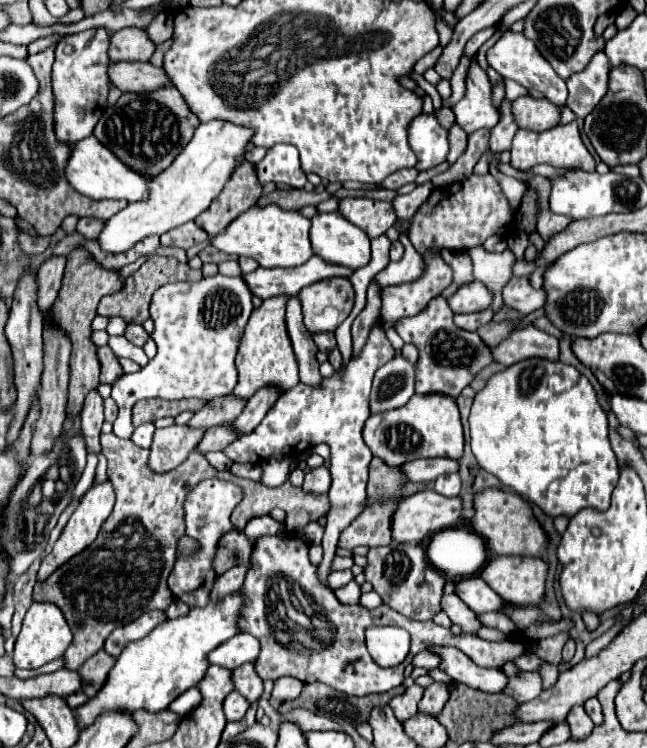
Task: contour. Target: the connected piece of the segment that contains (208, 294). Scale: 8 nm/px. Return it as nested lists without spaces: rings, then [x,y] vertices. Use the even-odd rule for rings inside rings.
[[[204,277],[198,283],[168,283],[160,287],[150,303],[150,315],[154,319],[154,333],[152,339],[158,345],[158,353],[154,359],[148,361],[144,369],[138,373],[122,375],[112,383],[112,399],[120,407],[118,419],[114,421],[114,433],[120,439],[132,437],[132,407],[146,397],[160,397],[160,399],[204,399],[210,401],[218,395],[228,395],[236,387],[238,371],[234,367],[234,357],[238,351],[240,335],[244,331],[244,325],[252,313],[252,293],[248,291],[242,277]]]

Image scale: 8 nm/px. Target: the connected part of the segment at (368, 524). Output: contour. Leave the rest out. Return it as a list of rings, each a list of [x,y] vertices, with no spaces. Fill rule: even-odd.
[[[372,459],[370,463],[370,477],[368,477],[368,505],[366,509],[342,531],[338,547],[352,549],[358,545],[366,547],[380,547],[388,545],[392,541],[392,517],[396,513],[396,507],[406,499],[404,487],[408,485],[408,477],[400,467],[392,467],[384,463],[382,459]]]

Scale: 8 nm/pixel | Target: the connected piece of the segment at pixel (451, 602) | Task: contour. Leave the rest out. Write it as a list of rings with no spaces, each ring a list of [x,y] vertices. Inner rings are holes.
[[[444,595],[442,609],[448,611],[450,621],[458,625],[464,635],[476,635],[484,627],[478,619],[478,613],[474,613],[468,605],[464,605],[464,601],[458,599],[456,595]]]

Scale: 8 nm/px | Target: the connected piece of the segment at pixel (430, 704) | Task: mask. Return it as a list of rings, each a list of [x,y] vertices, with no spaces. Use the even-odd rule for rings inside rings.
[[[432,683],[430,687],[426,687],[424,697],[418,703],[418,711],[424,711],[428,715],[438,715],[438,711],[450,699],[450,687],[452,683]]]

